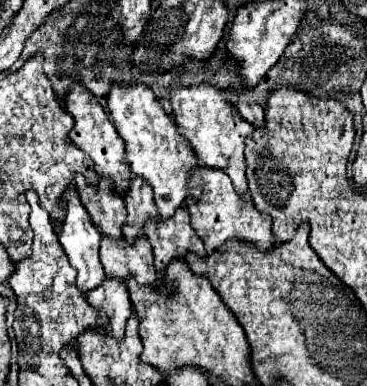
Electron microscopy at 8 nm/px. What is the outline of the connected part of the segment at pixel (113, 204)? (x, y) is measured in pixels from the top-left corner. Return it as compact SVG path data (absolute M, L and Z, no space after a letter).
M76 175L76 191L80 193L80 201L88 209L88 215L92 221L96 221L96 229L100 229L100 233L108 235L110 239L120 239L126 207L124 199L110 191L108 185L108 181L100 179L98 189L92 189L90 185L84 185L84 177Z

